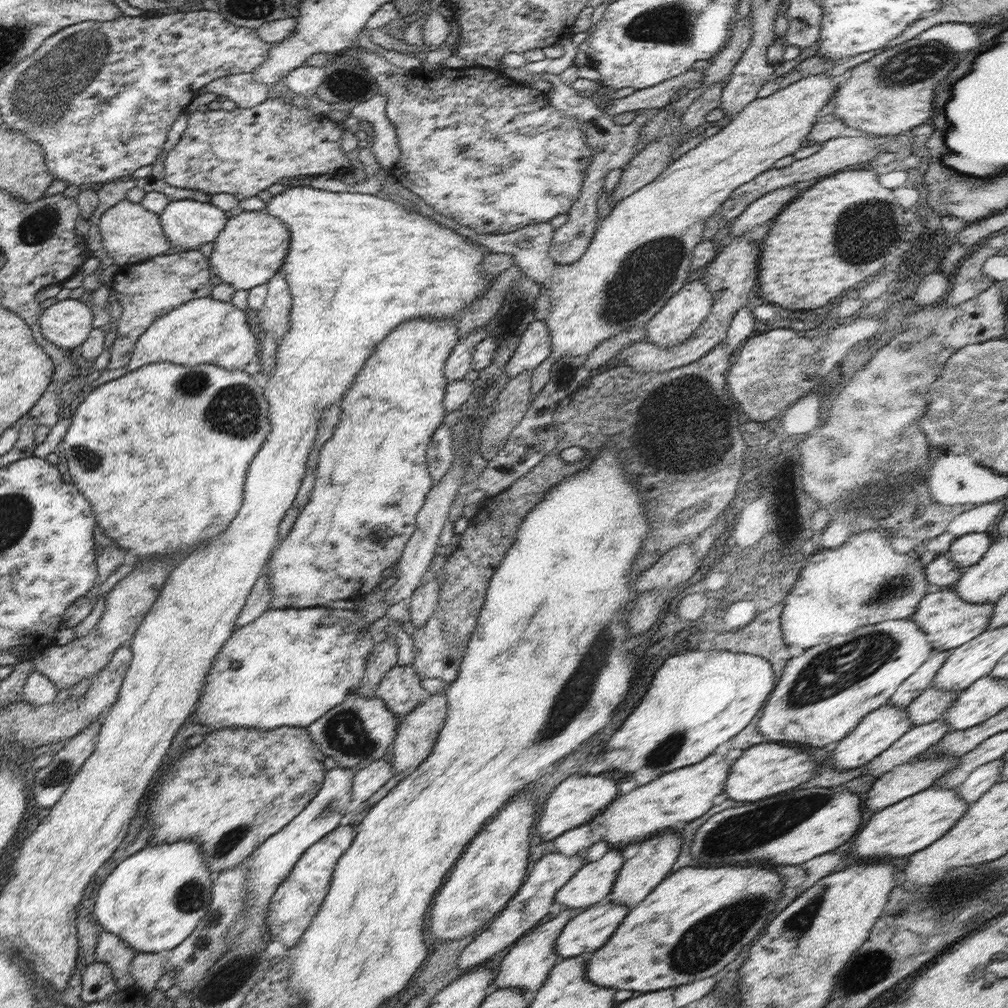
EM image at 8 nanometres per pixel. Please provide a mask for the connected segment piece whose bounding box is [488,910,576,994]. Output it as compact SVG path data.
M564 910L556 918L552 918L550 922L544 924L543 921L532 931L526 932L501 961L492 983L492 990L488 990L488 992L494 992L496 988L508 987L519 988L521 991L524 990L523 994L530 992L530 990L538 990L544 984L544 980L548 978L550 970L556 966L556 948L554 948L556 936L562 932L566 922L570 918L574 918L574 916L576 916L574 910Z

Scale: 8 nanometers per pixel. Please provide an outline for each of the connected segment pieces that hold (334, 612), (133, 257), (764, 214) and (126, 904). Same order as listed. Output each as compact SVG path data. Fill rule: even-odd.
M309 607L302 609L296 608L269 608L246 626L236 628L231 637L224 643L222 650L216 655L208 676L201 692L200 698L195 708L195 720L200 725L206 727L206 732L226 728L227 726L244 726L248 728L257 728L258 730L272 730L279 726L299 726L307 728L313 722L316 722L321 716L324 716L331 708L339 705L349 694L356 693L362 677L364 676L366 665L370 655L373 653L378 642L371 634L373 623L366 621L358 610L351 607L343 609L330 609L325 607Z
M121 200L112 208L105 210L98 226L102 244L105 246L105 259L109 263L117 264L121 269L126 265L134 265L148 258L164 255L164 252L171 248L170 241L162 230L159 215L146 210L141 203Z
M793 184L793 186L785 186L784 188L777 188L764 196L761 196L758 200L749 204L744 212L736 218L736 222L731 228L730 236L742 236L747 234L750 230L754 230L756 226L776 218L776 214L792 200L796 198L798 194L790 194L794 190L800 190L798 186L800 184Z
M194 842L152 845L126 857L104 879L94 905L94 916L99 924L116 938L121 939L136 953L171 951L184 942L211 905L213 880L200 848Z

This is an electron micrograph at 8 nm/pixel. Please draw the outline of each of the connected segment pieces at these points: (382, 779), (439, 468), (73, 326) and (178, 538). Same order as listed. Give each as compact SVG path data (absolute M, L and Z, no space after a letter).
M379 758L369 765L356 771L352 783L352 800L358 799L362 803L384 786L393 777L393 766L390 761Z
M442 423L432 435L428 443L426 454L428 471L432 477L432 486L438 486L441 478L450 471L453 462L452 427Z
M66 299L43 310L39 321L42 335L66 351L81 346L93 330L93 310L82 299Z
M170 362L150 363L95 389L89 389L72 415L68 432L60 446L68 460L70 476L78 490L88 498L96 522L118 546L126 552L132 550L140 561L146 560L149 556L175 558L181 552L187 556L187 552L190 553L199 544L222 534L236 518L243 503L243 488L248 467L271 431L268 411L269 403L263 396L262 378L259 375L250 375L244 369L226 370L207 363L192 368Z

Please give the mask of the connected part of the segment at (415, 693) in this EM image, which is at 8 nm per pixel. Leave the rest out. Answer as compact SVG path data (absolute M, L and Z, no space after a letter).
M394 665L378 685L376 695L394 715L406 716L425 697L421 677L413 665Z

